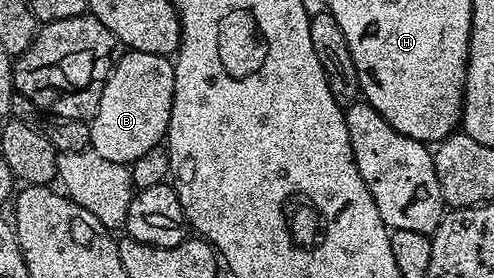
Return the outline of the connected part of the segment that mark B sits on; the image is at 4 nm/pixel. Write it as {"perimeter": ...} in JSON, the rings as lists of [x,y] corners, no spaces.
{"perimeter":[[[131,49],[123,52],[121,56],[115,60],[114,68],[110,71],[110,76],[106,78],[104,83],[104,91],[100,95],[100,107],[96,111],[96,115],[90,118],[88,124],[90,127],[90,149],[96,155],[102,156],[104,159],[111,160],[112,163],[122,166],[129,166],[136,159],[140,159],[140,155],[144,155],[148,151],[159,148],[163,144],[166,129],[170,126],[170,116],[172,115],[172,103],[174,102],[174,63],[170,57],[161,57],[155,53],[145,53],[144,51],[136,51]]]}

